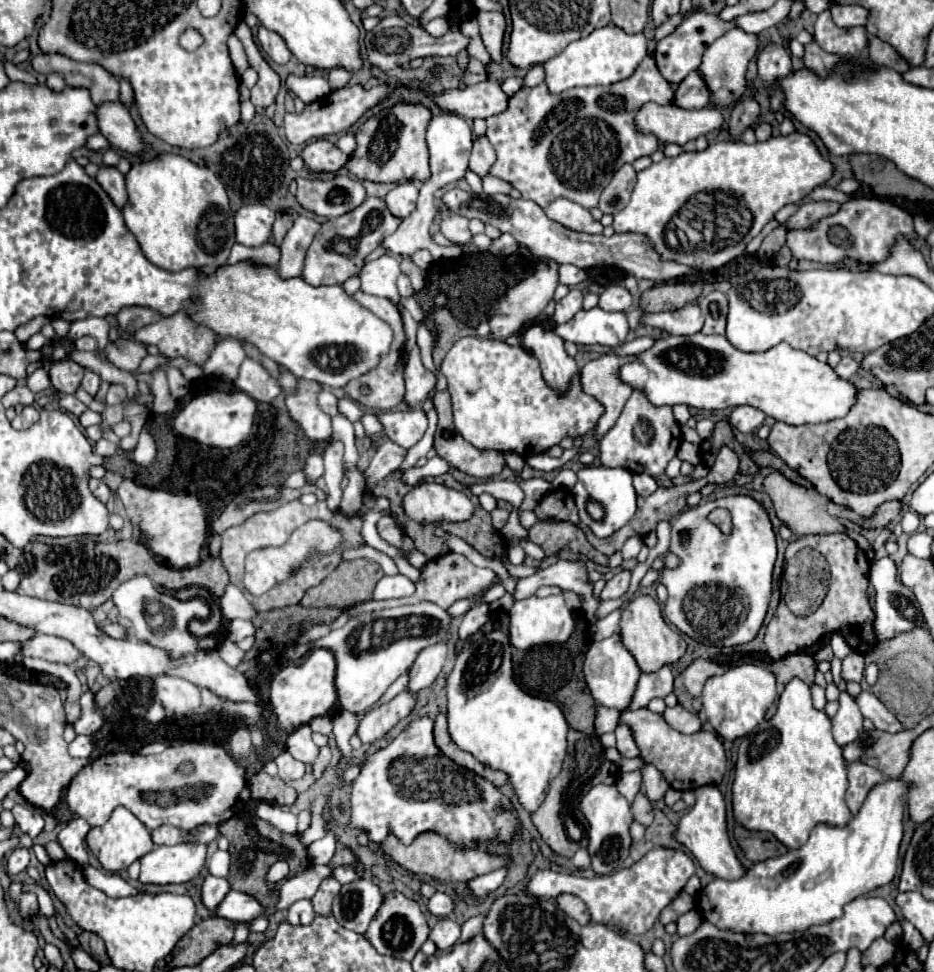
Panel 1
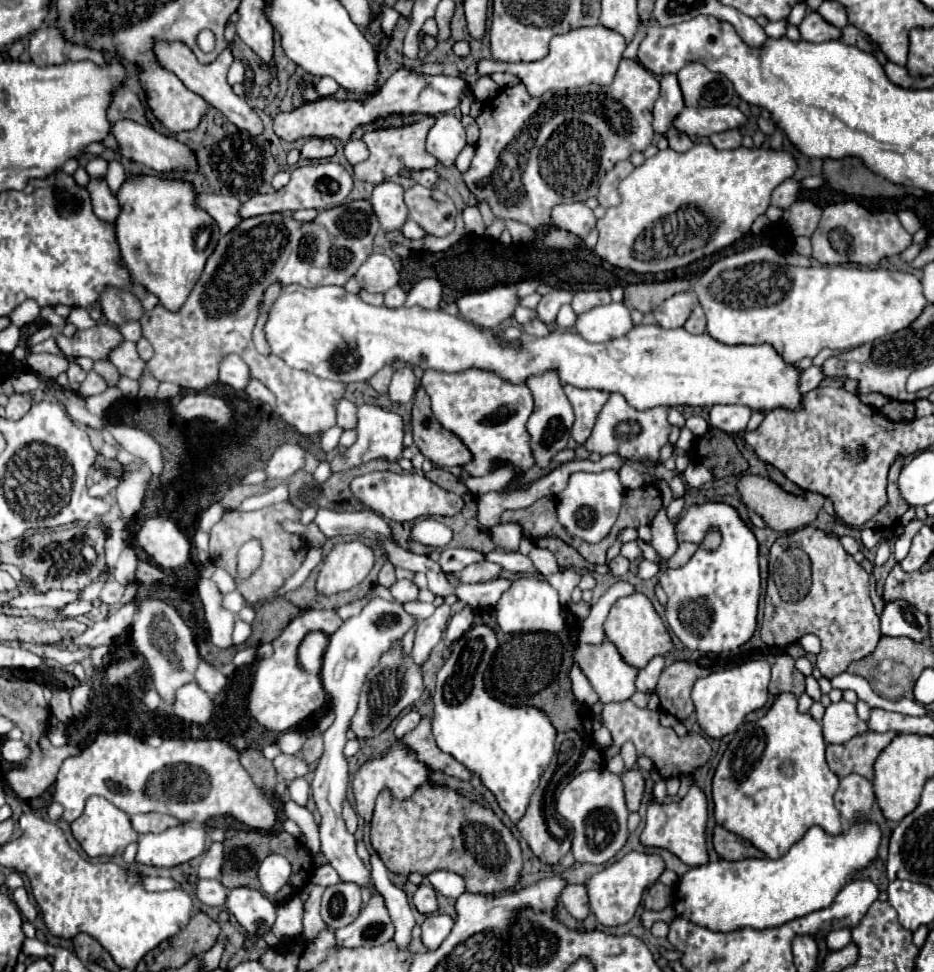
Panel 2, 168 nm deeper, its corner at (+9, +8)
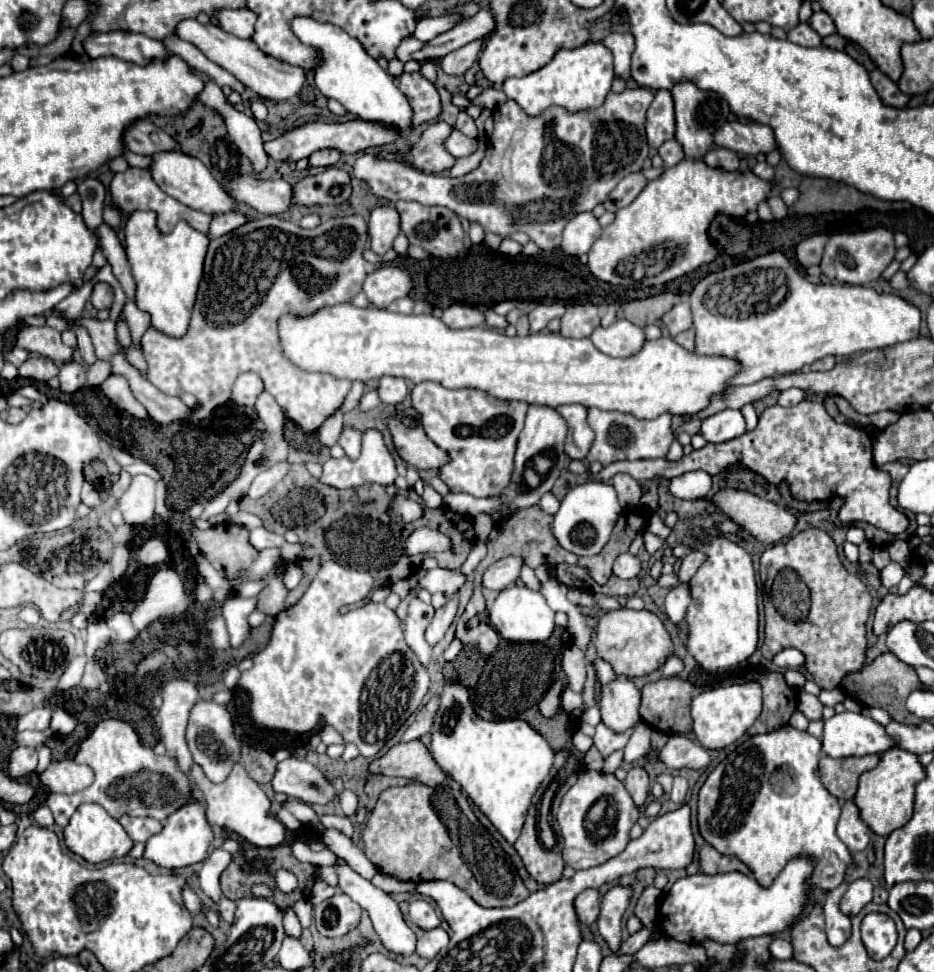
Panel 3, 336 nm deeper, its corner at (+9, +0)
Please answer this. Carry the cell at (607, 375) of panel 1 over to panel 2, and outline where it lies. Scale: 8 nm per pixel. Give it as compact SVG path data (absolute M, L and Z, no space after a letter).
M565 387L565 395L569 403L575 409L575 423L571 429L571 437L583 445L587 437L591 435L593 423L597 419L597 413L609 399L609 393L605 391L595 391L595 389L577 389L577 387Z

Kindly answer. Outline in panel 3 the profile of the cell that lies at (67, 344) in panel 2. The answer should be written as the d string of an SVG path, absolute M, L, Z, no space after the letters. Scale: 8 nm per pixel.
M23 327L17 335L17 347L23 347L31 353L39 353L43 357L53 359L55 363L67 363L73 357L73 347L63 345L61 333L51 327Z

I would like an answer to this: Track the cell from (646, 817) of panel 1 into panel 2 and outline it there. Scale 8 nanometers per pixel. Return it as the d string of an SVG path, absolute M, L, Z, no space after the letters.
M627 769L621 773L623 785L625 785L625 797L627 797L627 807L629 811L637 811L645 793L645 777L637 769Z

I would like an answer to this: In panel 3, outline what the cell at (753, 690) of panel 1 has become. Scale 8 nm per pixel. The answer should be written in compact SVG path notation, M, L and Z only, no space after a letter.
M759 681L723 685L699 693L691 703L693 731L697 735L697 741L705 749L723 749L735 743L755 723L755 719L761 713L761 707L763 707L763 691Z

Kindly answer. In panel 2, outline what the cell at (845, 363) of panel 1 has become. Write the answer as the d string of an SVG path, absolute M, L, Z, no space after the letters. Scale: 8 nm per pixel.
M813 365L813 367L809 367L809 369L805 369L805 371L801 373L801 379L799 379L799 391L801 391L801 393L807 393L807 391L815 389L821 381L823 381L823 373L821 373L819 367Z

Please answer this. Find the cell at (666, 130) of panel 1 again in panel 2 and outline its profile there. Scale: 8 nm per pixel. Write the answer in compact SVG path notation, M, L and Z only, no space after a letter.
M731 105L725 107L685 107L679 117L675 119L673 127L687 133L687 135L699 135L699 137L709 137L713 133L721 133L733 127L743 127L747 123L747 117Z

